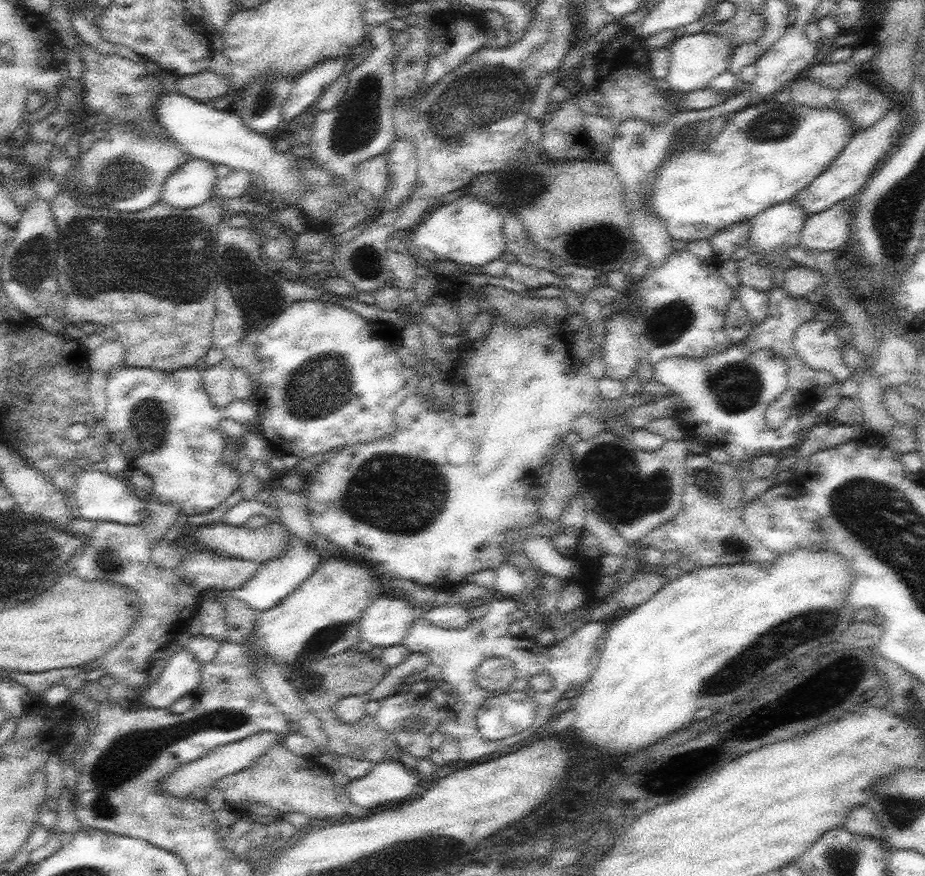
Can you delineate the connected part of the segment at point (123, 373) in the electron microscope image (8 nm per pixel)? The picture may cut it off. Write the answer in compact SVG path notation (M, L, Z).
M118 338L105 341L87 355L92 370L109 372L107 380L107 411L100 419L108 428L107 439L114 441L130 462L130 471L141 469L152 477L154 486L150 494L164 504L179 504L181 511L192 516L206 514L230 498L241 484L240 473L235 463L223 460L226 448L225 433L220 430L221 411L212 402L204 383L203 370L195 366L166 372L146 367L125 364L125 349Z

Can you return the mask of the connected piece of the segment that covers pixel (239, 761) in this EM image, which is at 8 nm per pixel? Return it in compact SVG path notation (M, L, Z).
M260 732L250 737L244 738L242 741L229 743L212 750L206 757L198 758L194 762L175 768L165 779L159 784L161 792L175 796L175 798L193 798L194 800L205 800L206 795L211 788L216 787L216 783L225 776L236 774L239 770L244 770L260 756L264 756L272 746L276 746L278 742L284 742L287 735L278 735L276 732Z

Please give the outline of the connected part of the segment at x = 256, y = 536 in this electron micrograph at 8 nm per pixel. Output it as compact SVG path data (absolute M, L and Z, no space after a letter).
M273 507L271 511L271 517L267 525L260 529L246 529L244 526L230 526L218 522L214 526L206 526L206 528L200 528L192 534L192 540L196 544L205 546L208 550L213 550L214 553L226 552L228 556L234 558L243 558L246 560L253 560L254 562L268 562L268 560L276 558L281 555L286 549L288 544L288 537L291 535L290 532L284 529L284 524L278 520L277 507Z

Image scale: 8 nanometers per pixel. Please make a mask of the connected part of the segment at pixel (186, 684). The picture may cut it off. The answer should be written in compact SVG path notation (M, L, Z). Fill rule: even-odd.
M185 646L169 660L161 677L138 696L140 707L169 709L184 694L192 693L201 682L203 662Z

